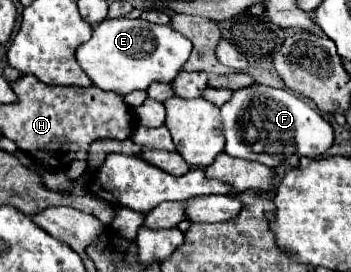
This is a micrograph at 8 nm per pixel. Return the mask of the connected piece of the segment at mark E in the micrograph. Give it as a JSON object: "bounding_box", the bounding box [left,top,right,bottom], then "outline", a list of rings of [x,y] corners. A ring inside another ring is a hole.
{"bounding_box":[76,19,192,95],"outline":[[[104,19],[94,27],[92,39],[78,47],[76,59],[92,83],[104,91],[128,95],[136,89],[148,89],[150,83],[172,83],[190,57],[192,43],[170,25],[152,25],[144,19]]]}

